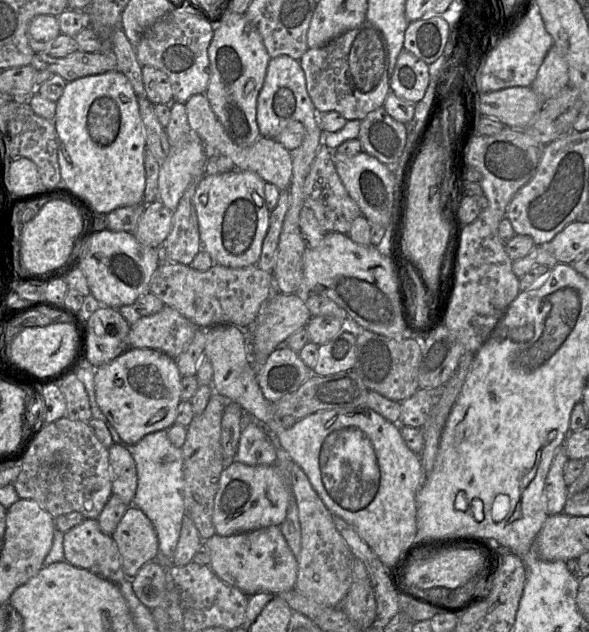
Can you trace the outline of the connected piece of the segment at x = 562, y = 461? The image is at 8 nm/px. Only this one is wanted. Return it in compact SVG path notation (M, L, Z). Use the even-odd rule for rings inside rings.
M564 443L557 449L545 481L548 515L563 512L568 498L568 486L564 481L564 468L569 460Z

